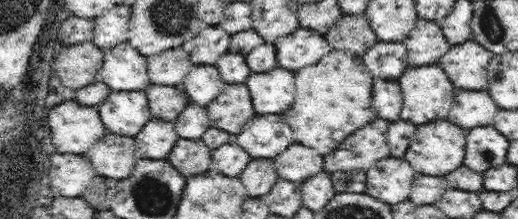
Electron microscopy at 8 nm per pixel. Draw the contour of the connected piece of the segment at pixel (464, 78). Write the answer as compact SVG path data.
M468 39L462 44L450 47L446 54L439 58L438 64L444 69L444 72L453 82L456 90L487 90L488 86L488 68L494 54L487 48L480 46L475 40Z

